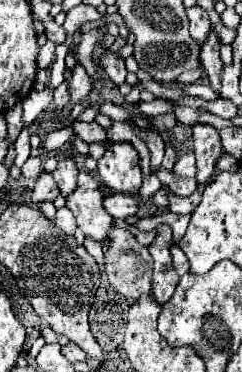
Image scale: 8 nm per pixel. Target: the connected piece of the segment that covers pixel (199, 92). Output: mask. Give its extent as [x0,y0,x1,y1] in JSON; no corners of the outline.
[182,82,216,100]

